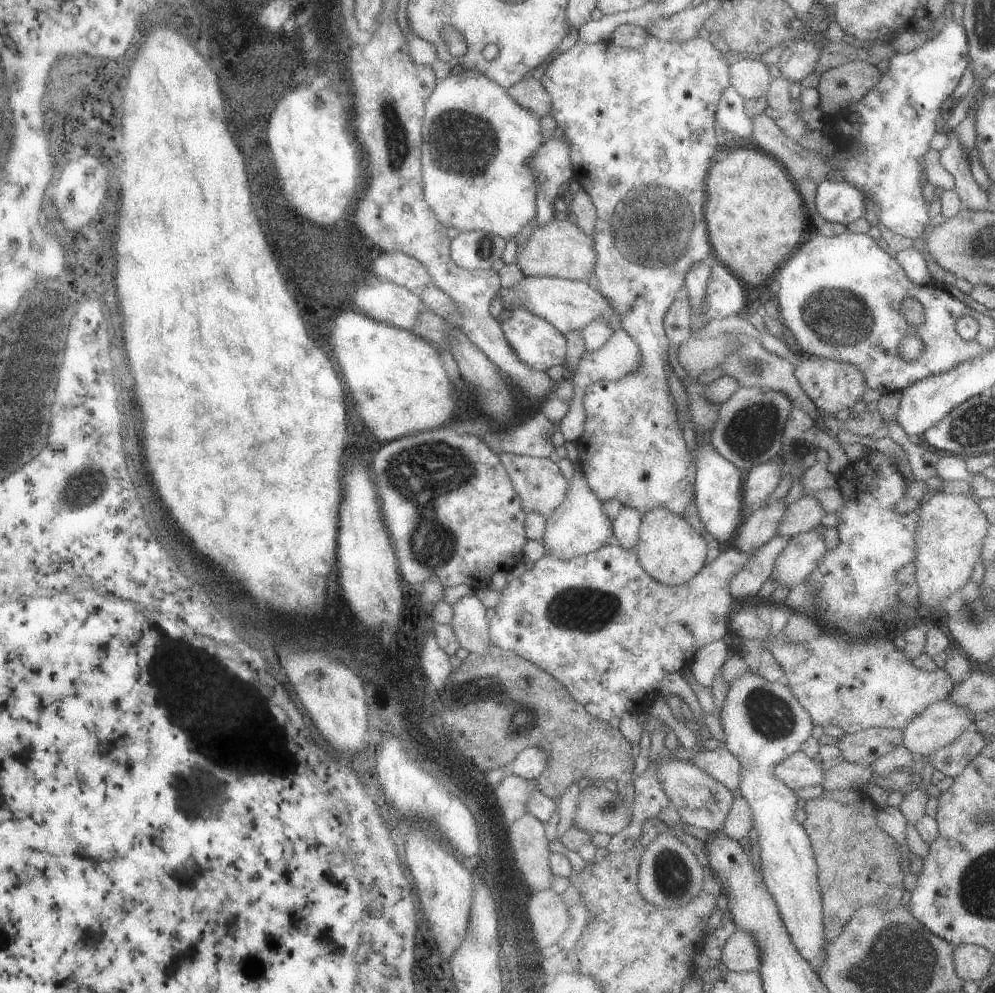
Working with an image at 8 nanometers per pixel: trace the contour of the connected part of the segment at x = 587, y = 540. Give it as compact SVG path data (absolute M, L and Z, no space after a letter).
M578 463L574 468L574 476L569 480L568 492L564 495L562 504L556 508L556 512L546 520L542 541L547 550L546 556L558 558L558 560L570 560L574 556L594 552L598 548L608 544L611 538L611 520L602 510L603 502L590 490L586 476Z

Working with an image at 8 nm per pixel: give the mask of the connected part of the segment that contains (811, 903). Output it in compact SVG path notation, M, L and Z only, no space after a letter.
M746 671L735 679L727 692L719 712L726 735L722 746L740 764L738 790L750 808L753 829L758 833L762 883L774 900L797 952L816 969L826 942L817 863L809 835L795 818L797 796L775 776L775 769L799 752L802 744L811 738L814 725L783 681L770 683L760 674Z

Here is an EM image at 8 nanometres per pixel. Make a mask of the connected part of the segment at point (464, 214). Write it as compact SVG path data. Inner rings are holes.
M463 72L454 76L448 75L446 78L438 80L437 86L434 88L430 98L428 98L425 107L421 133L423 143L421 170L423 175L423 198L442 226L446 226L452 233L482 230L482 232L496 234L496 236L500 236L506 241L514 240L520 234L522 228L536 216L537 177L531 170L529 159L532 159L538 153L544 143L544 138L540 133L540 123L541 118L533 114L532 111L520 106L508 95L506 89L479 73Z

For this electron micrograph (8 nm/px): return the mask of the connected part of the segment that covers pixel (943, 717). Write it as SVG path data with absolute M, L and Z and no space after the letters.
M941 699L930 704L919 716L916 716L903 729L903 745L910 753L918 753L922 757L926 757L938 750L951 744L959 738L964 732L973 728L974 720L977 716L970 713L966 707L958 705L951 699Z

